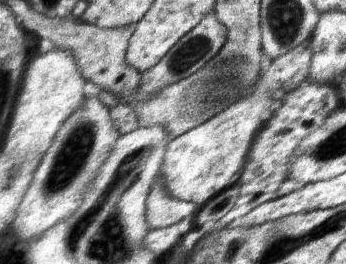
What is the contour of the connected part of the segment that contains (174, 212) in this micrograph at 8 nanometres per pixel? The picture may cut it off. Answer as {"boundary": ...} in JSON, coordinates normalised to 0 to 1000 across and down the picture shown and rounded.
{"boundary":[[[454,663],[425,746],[425,856],[442,871],[480,864],[546,826],[552,811],[564,814],[578,788],[564,769],[506,758],[500,742],[488,742],[465,667]]]}

